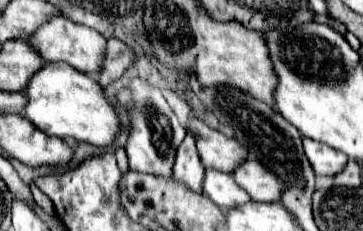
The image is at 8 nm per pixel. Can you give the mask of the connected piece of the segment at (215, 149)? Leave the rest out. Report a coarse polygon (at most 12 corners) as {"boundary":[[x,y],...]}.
{"boundary":[[188,122],[206,168],[232,172],[246,156],[234,138]]}

